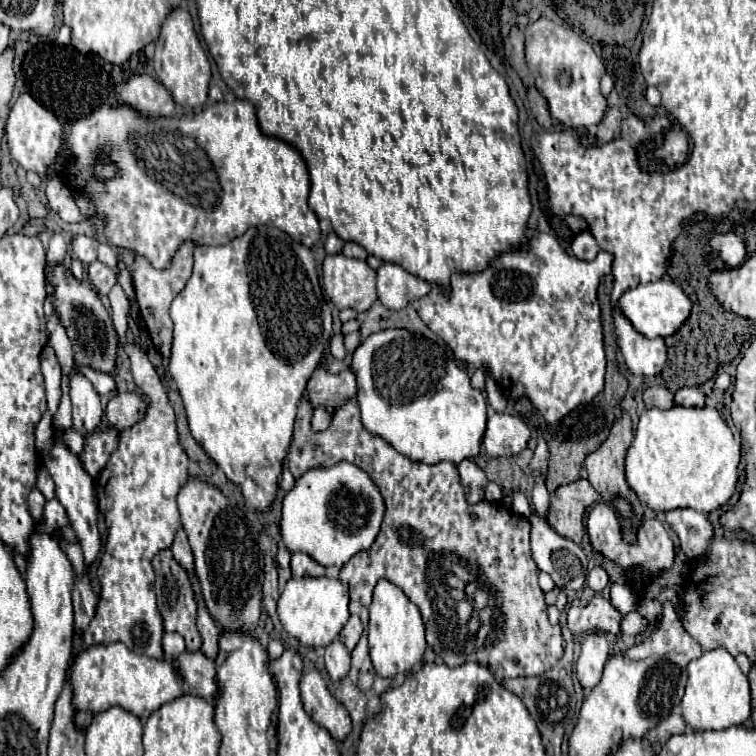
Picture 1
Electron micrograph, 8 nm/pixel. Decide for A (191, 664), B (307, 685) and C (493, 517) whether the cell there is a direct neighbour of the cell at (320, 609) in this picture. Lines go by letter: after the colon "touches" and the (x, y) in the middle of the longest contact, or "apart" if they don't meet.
A: apart
B: apart
C: touches (344, 585)

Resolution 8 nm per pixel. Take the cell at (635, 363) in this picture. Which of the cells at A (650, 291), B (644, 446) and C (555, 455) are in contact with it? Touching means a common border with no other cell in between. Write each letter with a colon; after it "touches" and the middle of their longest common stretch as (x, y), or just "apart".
A: touches (633, 325)
B: apart
C: touches (614, 331)

